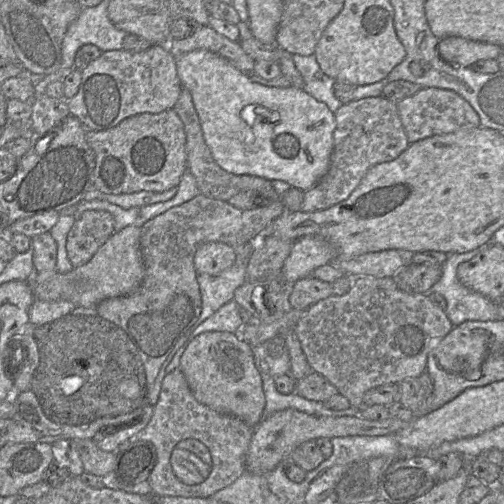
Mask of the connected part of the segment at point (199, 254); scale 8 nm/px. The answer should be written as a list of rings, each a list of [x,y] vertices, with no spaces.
[[[223,242],[200,244],[194,254],[197,273],[216,275],[230,268],[236,260],[236,249]]]

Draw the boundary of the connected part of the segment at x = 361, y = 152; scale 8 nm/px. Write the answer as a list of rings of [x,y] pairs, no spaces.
[[[383,97],[351,101],[337,110],[334,146],[326,174],[310,189],[304,191],[301,210],[314,212],[329,208],[349,197],[366,172],[374,165],[396,159],[408,142],[397,104]]]

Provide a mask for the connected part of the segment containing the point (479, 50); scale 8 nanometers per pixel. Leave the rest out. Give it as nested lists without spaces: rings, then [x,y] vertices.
[[[446,37],[439,40],[437,49],[448,64],[470,67],[480,60],[496,59],[503,48],[461,37]]]

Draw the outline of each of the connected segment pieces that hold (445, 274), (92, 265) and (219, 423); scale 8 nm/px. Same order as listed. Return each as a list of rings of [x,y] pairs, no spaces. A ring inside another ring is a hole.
[[[474,249],[464,253],[450,254],[441,266],[440,279],[430,288],[431,291],[428,290],[428,292],[440,294],[445,299],[446,314],[453,326],[465,321],[500,319],[495,301],[467,288],[457,277],[458,266],[475,257],[477,253],[478,250]]]
[[[126,226],[114,232],[84,265],[67,273],[44,271],[34,273],[27,282],[35,300],[69,301],[78,309],[94,309],[101,301],[135,292],[144,278],[144,261],[140,250],[140,228]]]
[[[177,368],[173,370],[172,372],[166,374],[166,376],[163,379],[162,386],[161,386],[161,391],[159,395],[159,399],[154,406],[154,411],[152,414],[152,417],[146,427],[130,437],[128,441],[134,441],[136,439],[138,440],[143,440],[143,441],[149,441],[153,444],[156,450],[156,463],[155,466],[153,467],[150,476],[148,477],[147,481],[152,489],[152,494],[151,496],[179,496],[179,497],[187,497],[187,498],[212,498],[212,496],[228,487],[232,483],[234,483],[245,471],[246,471],[246,455],[249,449],[251,437],[252,437],[252,431],[253,428],[249,427],[244,421],[241,419],[230,416],[230,415],[225,415],[221,414],[209,407],[207,407],[204,404],[201,404],[198,402],[194,395],[192,394],[187,381],[182,373],[182,371]]]

